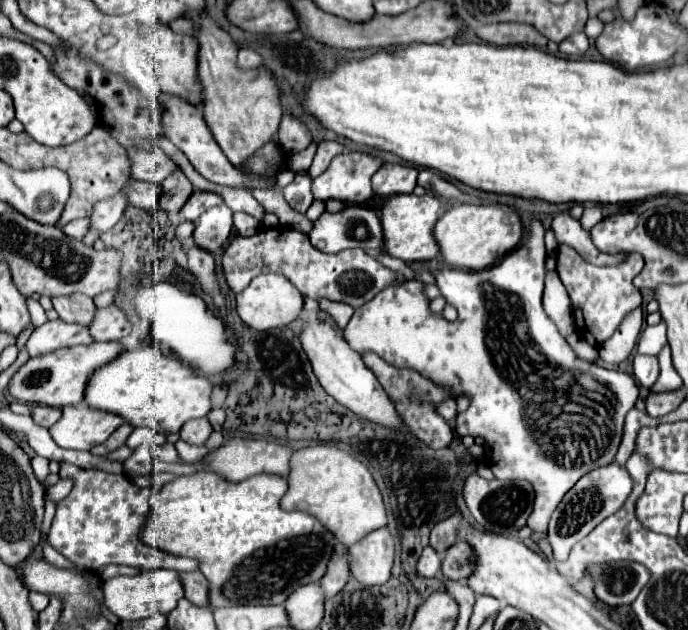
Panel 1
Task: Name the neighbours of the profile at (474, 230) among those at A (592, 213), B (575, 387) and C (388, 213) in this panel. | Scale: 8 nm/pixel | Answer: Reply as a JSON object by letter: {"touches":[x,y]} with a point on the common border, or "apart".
{"A":"apart","B":{"touches":[488,266]},"C":{"touches":[434,233]}}

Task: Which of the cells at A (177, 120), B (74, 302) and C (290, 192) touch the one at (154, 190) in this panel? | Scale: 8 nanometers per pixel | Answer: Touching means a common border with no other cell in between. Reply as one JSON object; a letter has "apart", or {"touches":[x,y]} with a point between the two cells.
{"A":"apart","B":"apart","C":"apart"}

